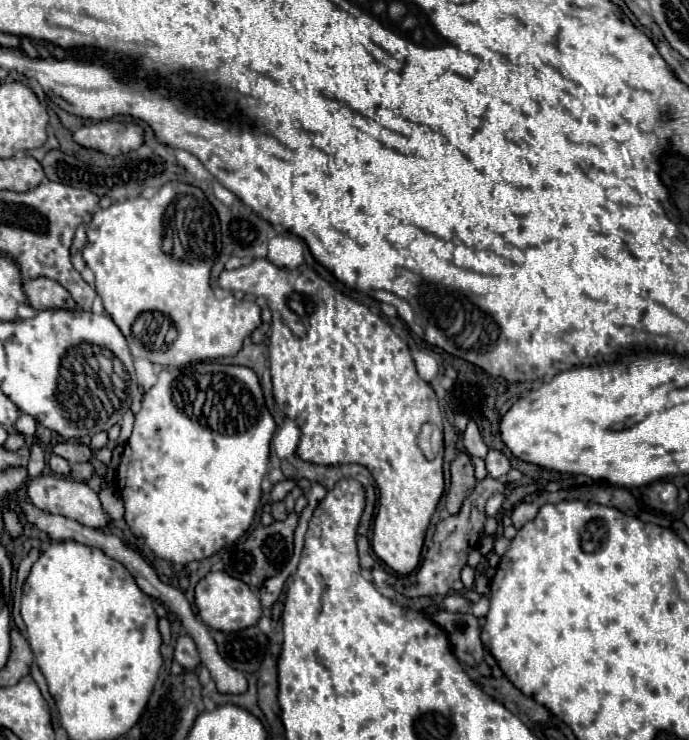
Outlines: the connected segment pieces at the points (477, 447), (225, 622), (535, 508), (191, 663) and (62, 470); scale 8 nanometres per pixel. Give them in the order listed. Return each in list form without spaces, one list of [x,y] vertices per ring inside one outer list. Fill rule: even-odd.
[[[469,420],[467,428],[465,428],[465,432],[463,432],[463,444],[465,444],[465,448],[467,448],[467,452],[469,452],[471,456],[479,456],[479,458],[483,458],[485,452],[489,450],[489,448],[485,446],[485,442],[481,440],[481,436],[479,436],[479,430],[477,430],[475,420]]]
[[[209,572],[205,578],[199,580],[199,584],[195,588],[195,606],[199,610],[201,620],[211,630],[221,630],[221,632],[245,630],[249,626],[255,626],[257,620],[261,618],[259,598],[249,590],[249,586],[245,582],[235,580],[225,572]]]
[[[521,502],[521,504],[517,504],[513,508],[513,514],[511,514],[513,526],[519,530],[523,524],[527,524],[529,520],[533,520],[537,516],[537,512],[539,512],[539,504],[535,504],[535,502],[531,502],[531,504]]]
[[[181,636],[181,638],[177,640],[175,660],[177,660],[185,670],[195,670],[195,668],[201,664],[199,650],[197,650],[193,638],[189,638],[189,636]]]
[[[51,454],[49,456],[49,468],[55,472],[55,474],[61,474],[61,476],[65,476],[65,474],[69,474],[69,462],[65,460],[65,458],[61,458],[61,456],[57,456],[57,454]]]

